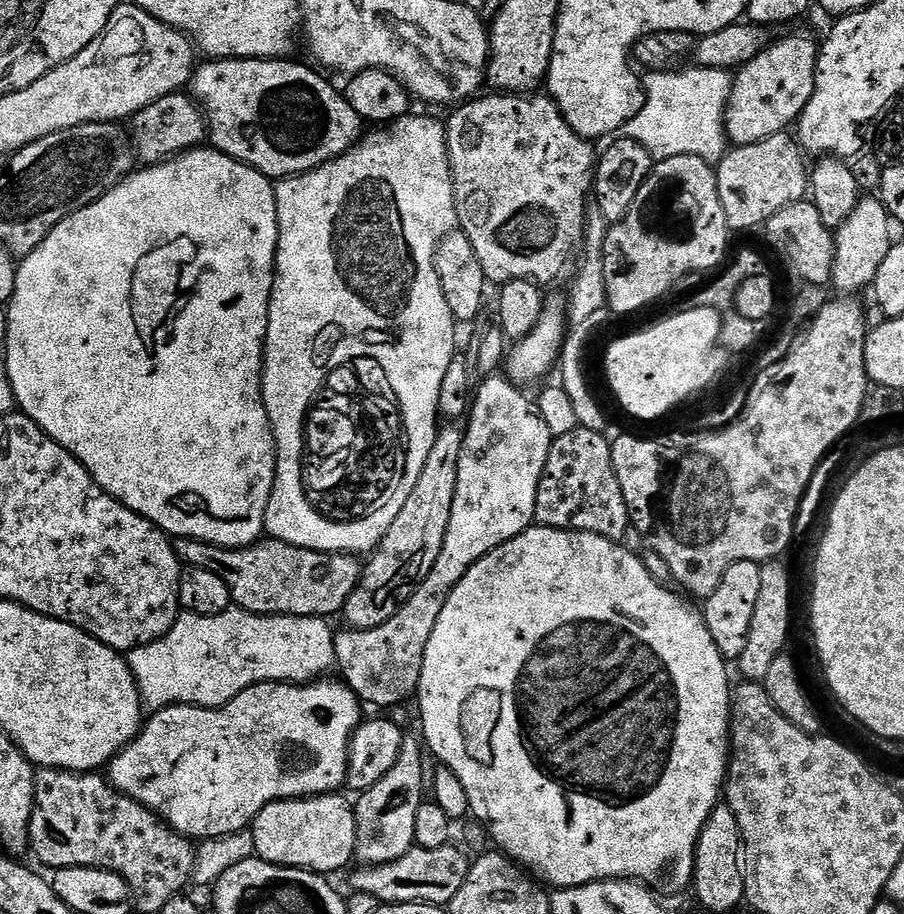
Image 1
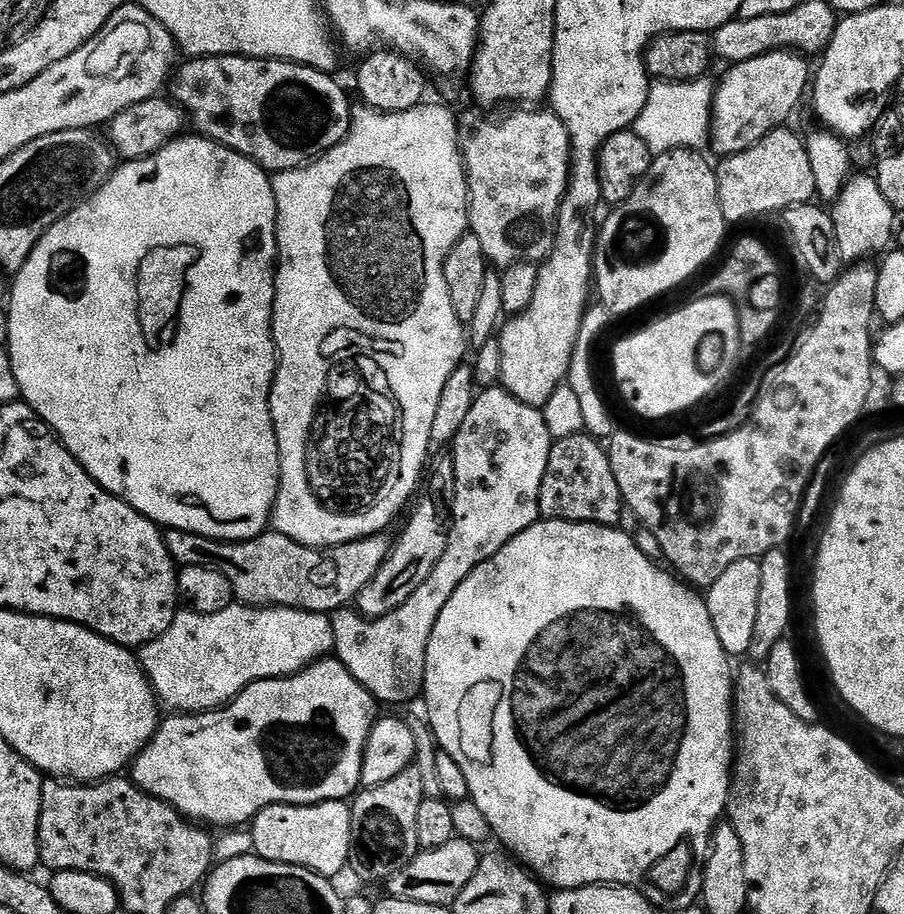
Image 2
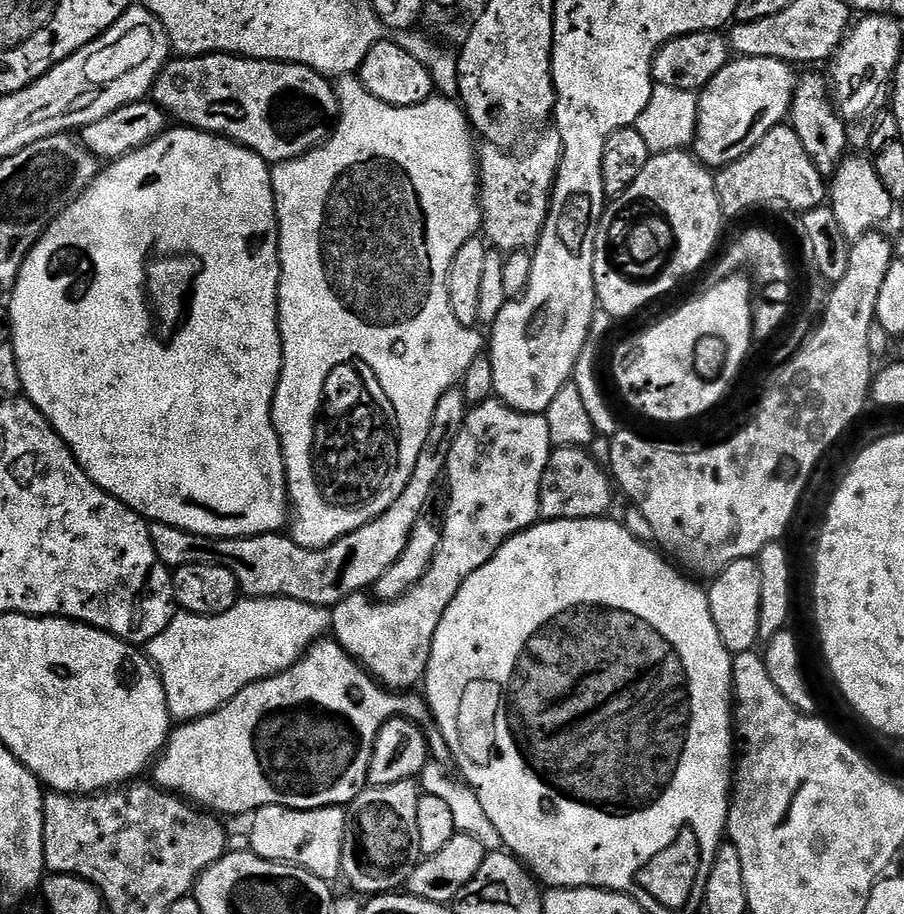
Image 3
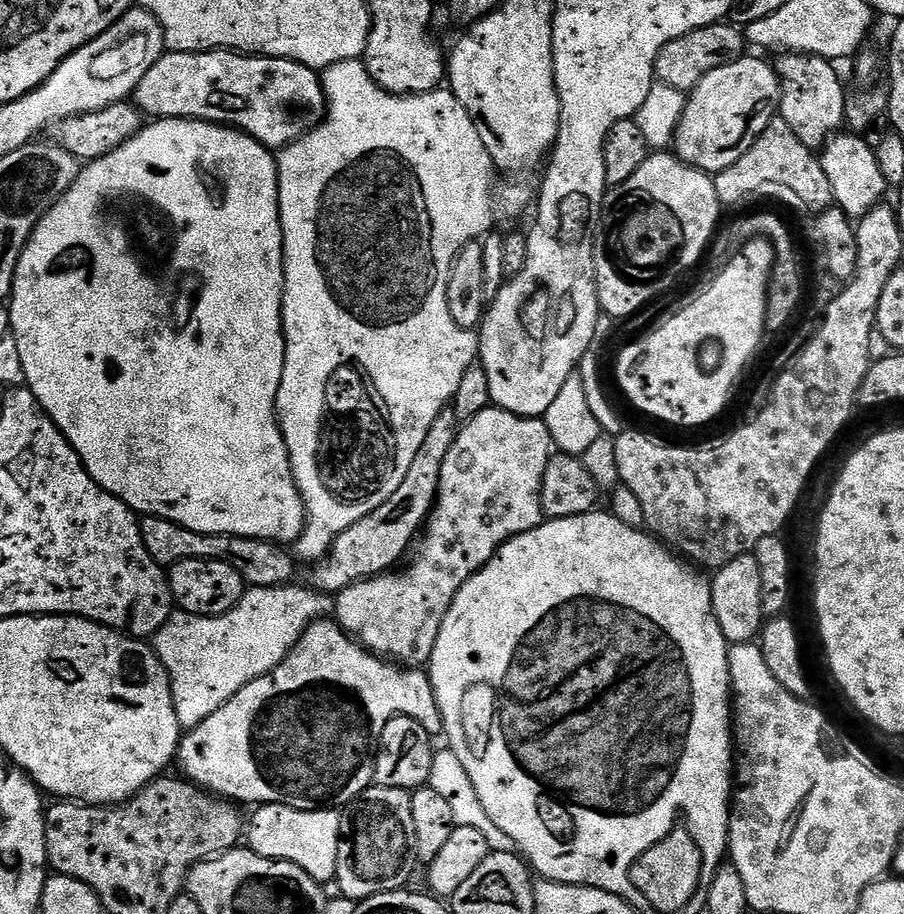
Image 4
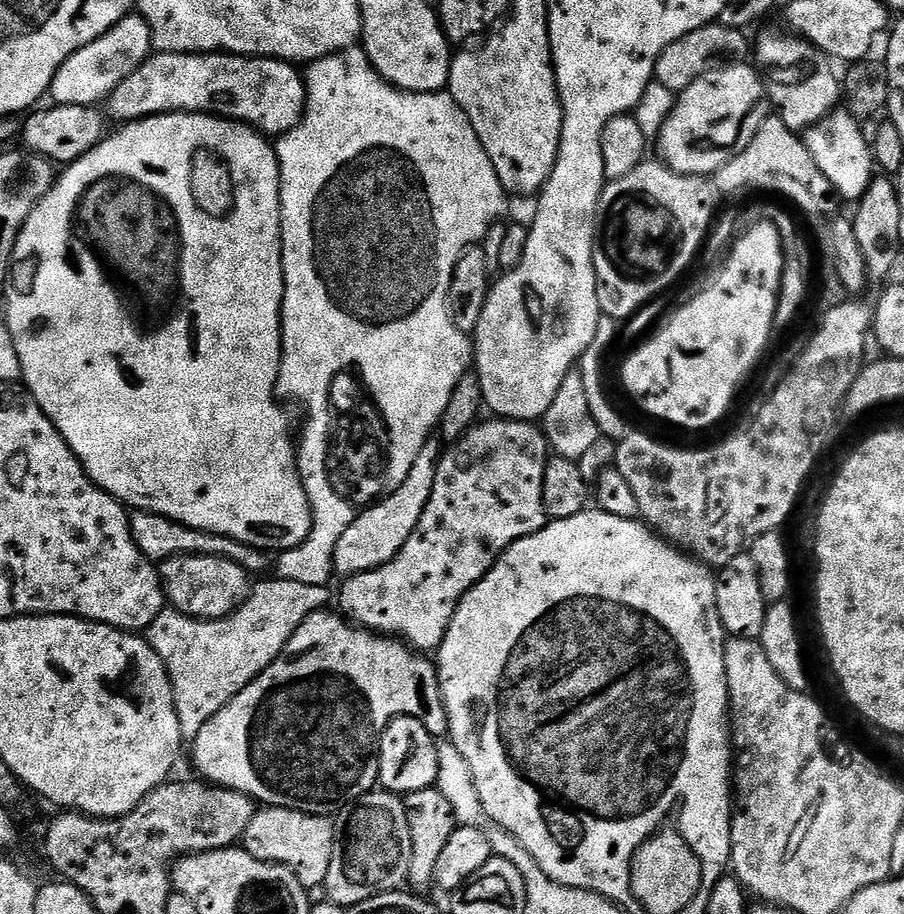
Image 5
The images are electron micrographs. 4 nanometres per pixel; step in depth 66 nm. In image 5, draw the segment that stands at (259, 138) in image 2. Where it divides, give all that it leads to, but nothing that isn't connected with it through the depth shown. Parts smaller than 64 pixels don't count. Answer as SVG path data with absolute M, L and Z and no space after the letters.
M156 52L143 60L106 99L106 112L116 122L144 120L148 116L162 116L165 112L207 112L214 116L227 116L250 124L257 132L269 138L279 138L294 130L304 117L308 92L304 89L304 77L297 65L287 60L269 60L266 56L234 56L231 54L170 54Z

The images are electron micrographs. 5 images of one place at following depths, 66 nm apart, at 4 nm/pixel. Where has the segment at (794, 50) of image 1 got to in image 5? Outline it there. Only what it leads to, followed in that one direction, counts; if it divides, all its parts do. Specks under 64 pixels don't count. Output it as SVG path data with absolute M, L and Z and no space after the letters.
M751 63L735 64L729 68L707 72L702 74L702 78L694 81L687 90L675 97L672 113L660 127L659 159L684 176L711 177L722 166L726 166L726 162L742 154L742 150L746 150L750 142L754 142L754 134L758 134L762 122L767 120L769 115L770 101L767 83L763 75Z

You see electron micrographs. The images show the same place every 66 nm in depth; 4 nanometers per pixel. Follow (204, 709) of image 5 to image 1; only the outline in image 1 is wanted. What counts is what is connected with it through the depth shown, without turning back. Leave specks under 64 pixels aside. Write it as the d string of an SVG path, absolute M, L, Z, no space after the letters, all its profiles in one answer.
M235 606L213 616L184 612L177 615L174 626L162 638L133 648L126 659L145 709L172 708L175 704L220 708L255 684L310 684L327 677L328 671L336 668L336 638L328 624L323 616L259 616Z

